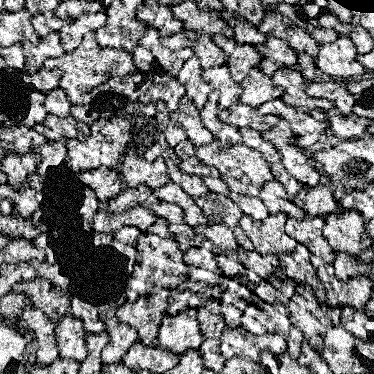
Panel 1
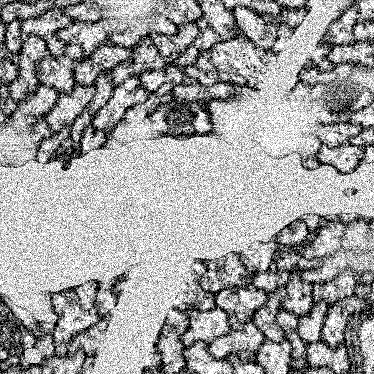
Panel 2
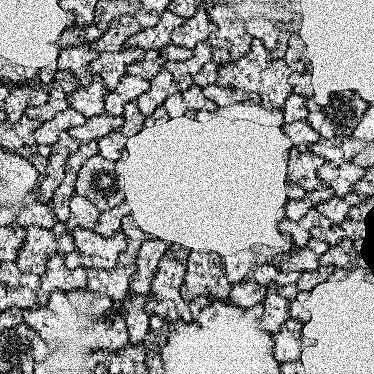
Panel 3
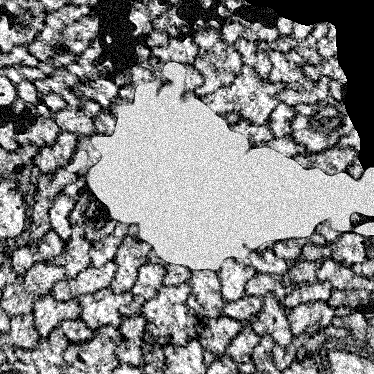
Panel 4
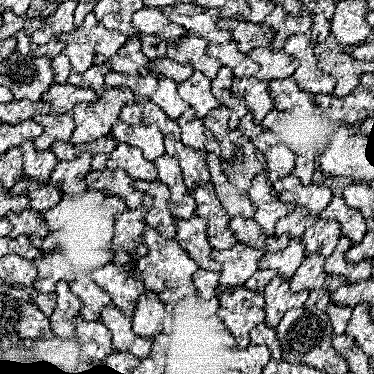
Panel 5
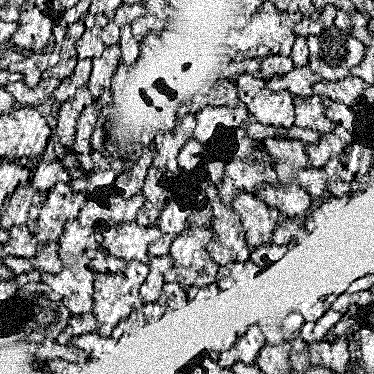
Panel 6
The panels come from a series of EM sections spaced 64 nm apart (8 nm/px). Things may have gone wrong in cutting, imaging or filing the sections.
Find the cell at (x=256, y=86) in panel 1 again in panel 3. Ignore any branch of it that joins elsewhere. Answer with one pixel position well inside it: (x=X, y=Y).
(x=89, y=100)

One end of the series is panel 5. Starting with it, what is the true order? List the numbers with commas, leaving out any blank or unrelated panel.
5, 4, 6, 2, 3, 1

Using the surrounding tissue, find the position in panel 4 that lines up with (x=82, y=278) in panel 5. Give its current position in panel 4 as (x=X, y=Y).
(x=248, y=328)

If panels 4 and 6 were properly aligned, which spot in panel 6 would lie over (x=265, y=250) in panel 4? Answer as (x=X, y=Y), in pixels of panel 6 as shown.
(x=286, y=182)

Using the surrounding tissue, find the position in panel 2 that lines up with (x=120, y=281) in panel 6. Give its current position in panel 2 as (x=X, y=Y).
(x=73, y=297)

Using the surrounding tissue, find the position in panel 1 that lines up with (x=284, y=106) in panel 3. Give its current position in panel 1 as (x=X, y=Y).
(x=69, y=99)

